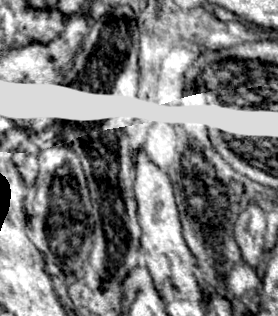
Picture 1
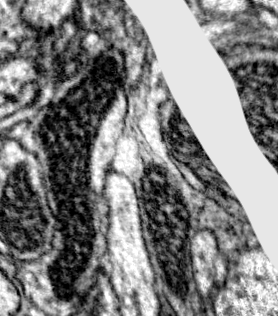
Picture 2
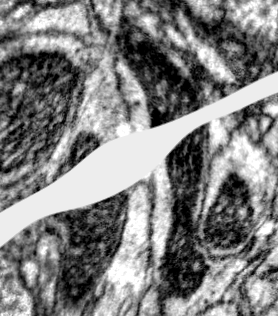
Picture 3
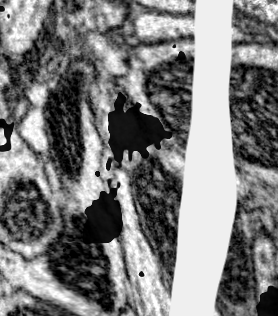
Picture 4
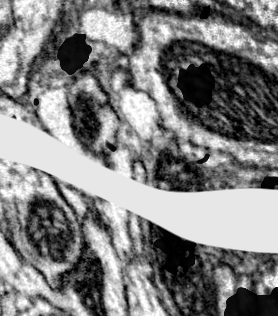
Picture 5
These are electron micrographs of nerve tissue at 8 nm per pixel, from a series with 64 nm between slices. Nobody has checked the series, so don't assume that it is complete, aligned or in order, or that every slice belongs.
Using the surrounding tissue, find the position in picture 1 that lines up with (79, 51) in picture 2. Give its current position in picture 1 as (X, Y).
(81, 30)

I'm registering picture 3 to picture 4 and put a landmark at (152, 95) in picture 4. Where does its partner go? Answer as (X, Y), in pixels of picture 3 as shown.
(78, 83)

